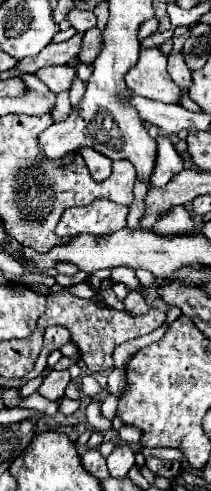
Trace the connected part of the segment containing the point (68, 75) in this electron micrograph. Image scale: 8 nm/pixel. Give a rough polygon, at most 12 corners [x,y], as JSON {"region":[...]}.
{"region":[[44,67],[36,77],[52,93],[70,91],[76,69]]}

